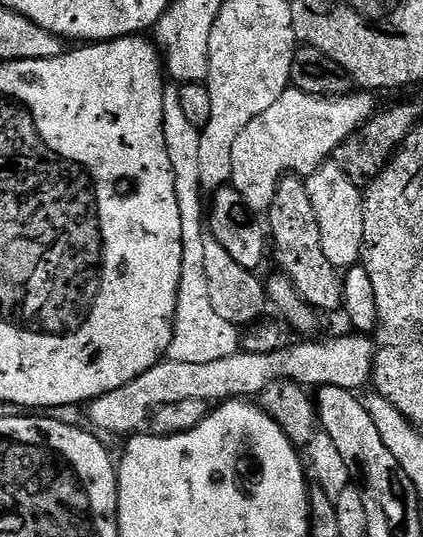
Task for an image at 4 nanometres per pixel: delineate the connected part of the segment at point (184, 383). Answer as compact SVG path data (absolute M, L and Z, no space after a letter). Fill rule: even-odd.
M366 335L353 336L334 337L331 341L302 339L299 345L291 349L281 347L275 353L239 351L228 355L228 359L215 359L213 363L176 363L163 359L122 387L116 387L114 391L108 391L89 402L90 421L95 425L95 430L130 435L137 430L134 429L137 425L145 426L151 413L164 403L180 403L183 399L200 399L207 403L254 399L274 381L284 379L303 387L331 385L358 391L361 385L369 386L372 381L374 342Z

